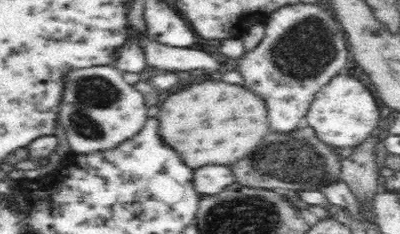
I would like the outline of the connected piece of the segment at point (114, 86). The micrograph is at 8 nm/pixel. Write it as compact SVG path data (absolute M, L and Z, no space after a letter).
M96 66L70 72L64 104L60 108L60 122L72 154L90 156L96 152L110 152L120 144L134 140L148 120L148 106L144 96L134 90L114 66Z

